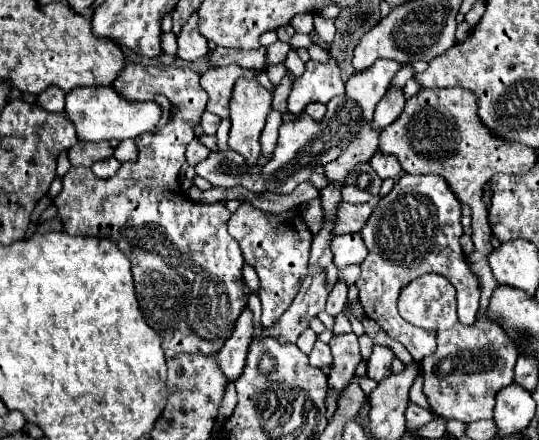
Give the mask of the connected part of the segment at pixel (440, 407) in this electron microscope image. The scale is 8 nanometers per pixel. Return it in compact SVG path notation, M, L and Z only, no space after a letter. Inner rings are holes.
M425 274L425 276L413 280L411 284L407 284L399 294L397 308L399 308L399 314L413 326L421 326L425 330L437 332L437 352L433 352L433 356L427 356L421 362L423 378L425 378L423 394L427 396L431 412L441 418L459 420L463 424L491 418L493 406L495 406L495 394L513 382L513 368L517 362L517 348L513 348L513 344L509 344L509 338L505 336L505 332L501 332L501 326L497 322L491 322L485 318L479 318L471 326L461 326L461 322L457 320L455 288L451 286L451 282L447 278L443 278L439 274Z

